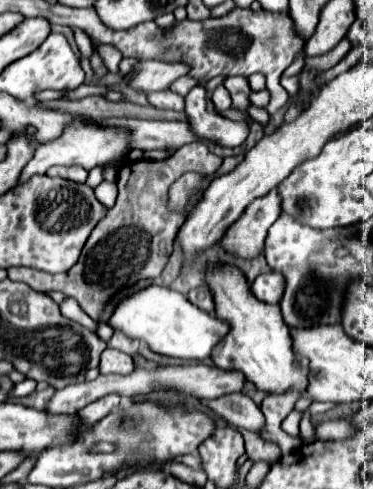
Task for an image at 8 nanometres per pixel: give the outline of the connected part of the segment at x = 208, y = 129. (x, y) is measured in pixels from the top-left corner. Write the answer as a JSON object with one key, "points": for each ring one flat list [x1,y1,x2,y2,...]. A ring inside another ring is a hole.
{"points":[[204,86,192,88,186,96,186,122,198,138,226,148,240,146,248,136,248,126,244,122,232,122,208,112]]}

